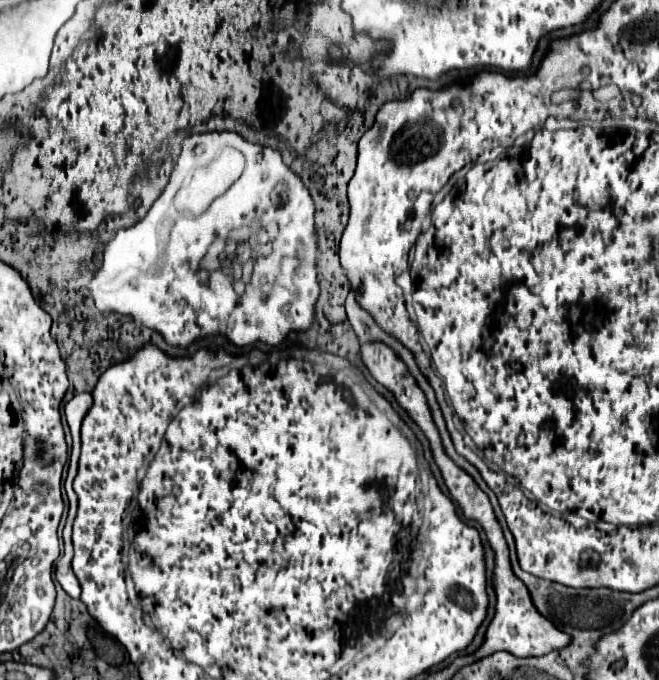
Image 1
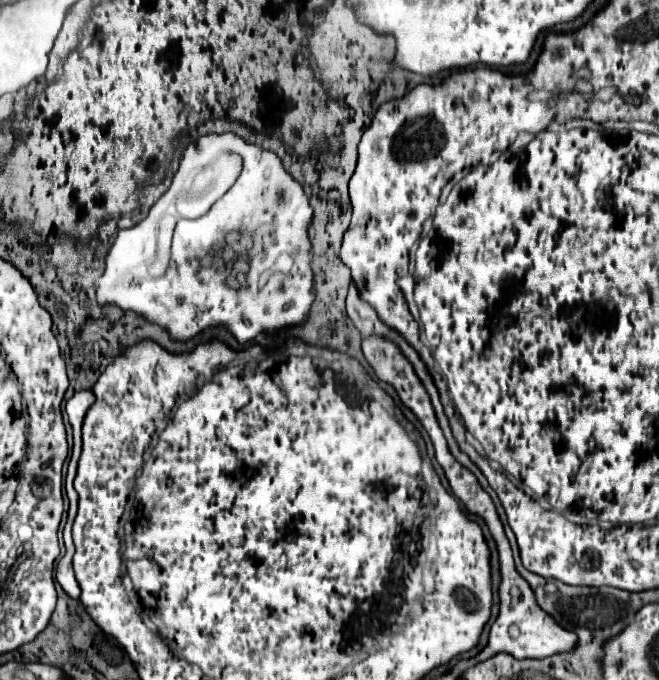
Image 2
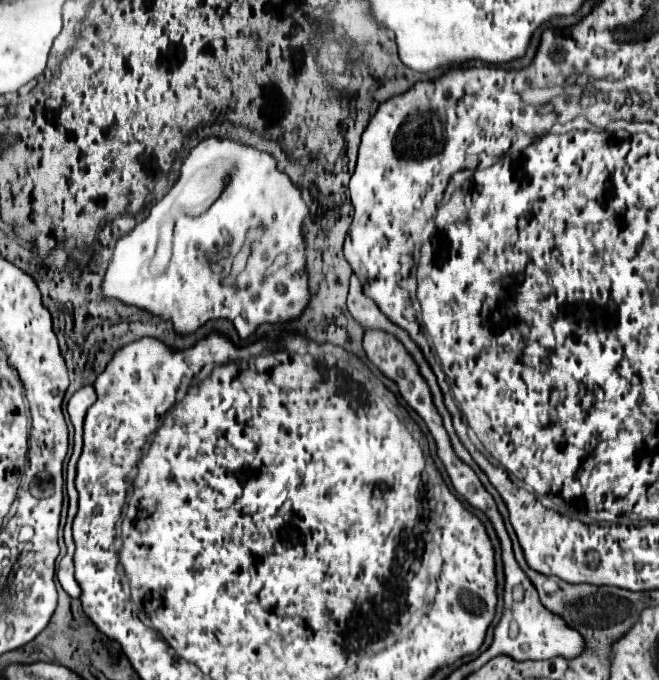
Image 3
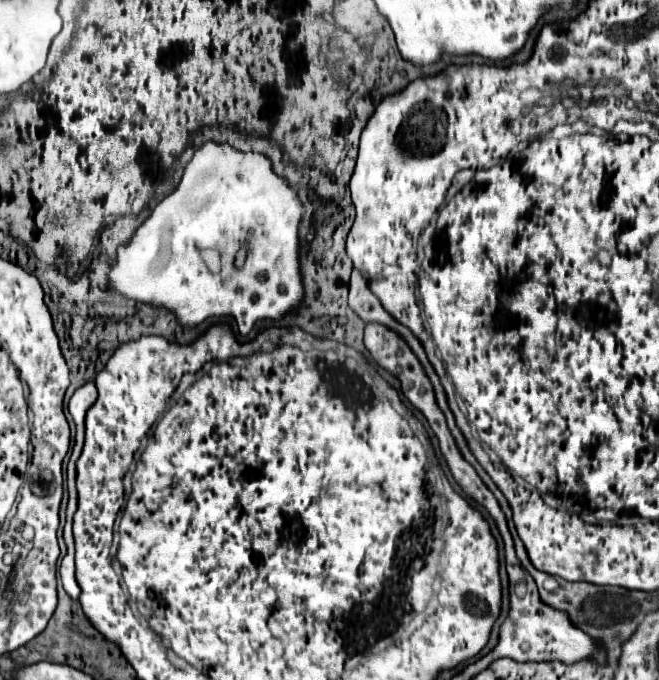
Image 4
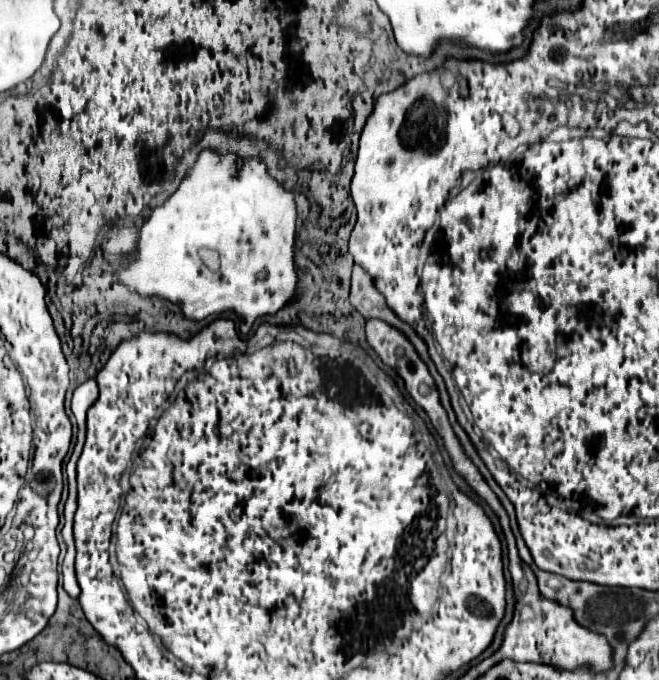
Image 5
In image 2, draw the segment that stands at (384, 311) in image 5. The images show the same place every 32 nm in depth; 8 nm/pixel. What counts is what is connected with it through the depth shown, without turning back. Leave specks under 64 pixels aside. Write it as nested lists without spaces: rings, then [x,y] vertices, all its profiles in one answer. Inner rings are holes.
[[[354,280],[350,282],[350,292],[348,292],[348,300],[346,300],[346,310],[348,310],[348,316],[354,320],[356,328],[360,330],[362,338],[378,332],[378,334],[382,334],[382,336],[386,336],[386,338],[392,340],[394,330],[392,330],[392,328],[386,328],[386,326],[382,324],[382,320],[378,320],[378,314],[374,312],[374,308],[370,308],[370,306],[360,298]]]

